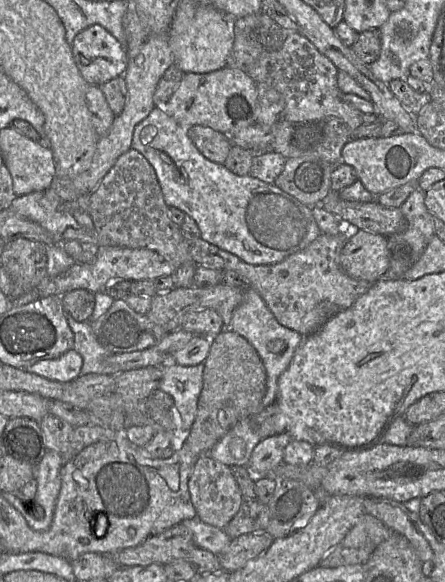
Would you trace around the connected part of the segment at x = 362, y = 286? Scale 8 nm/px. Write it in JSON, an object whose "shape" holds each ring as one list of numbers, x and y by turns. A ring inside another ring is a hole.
{"shape":[[346,224,343,226,338,234,321,233,304,249,270,265,250,265,201,238,187,238,187,248,196,265,215,270,232,270,243,276,249,287,264,300,276,320,304,337,314,334,330,318,348,309,372,285,348,276,340,266,340,252,347,241,348,228]]}

